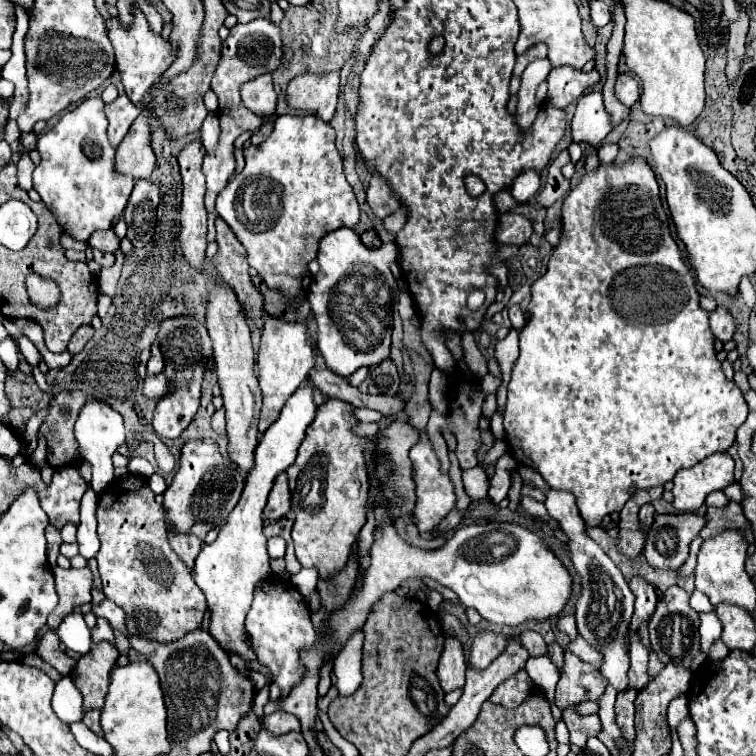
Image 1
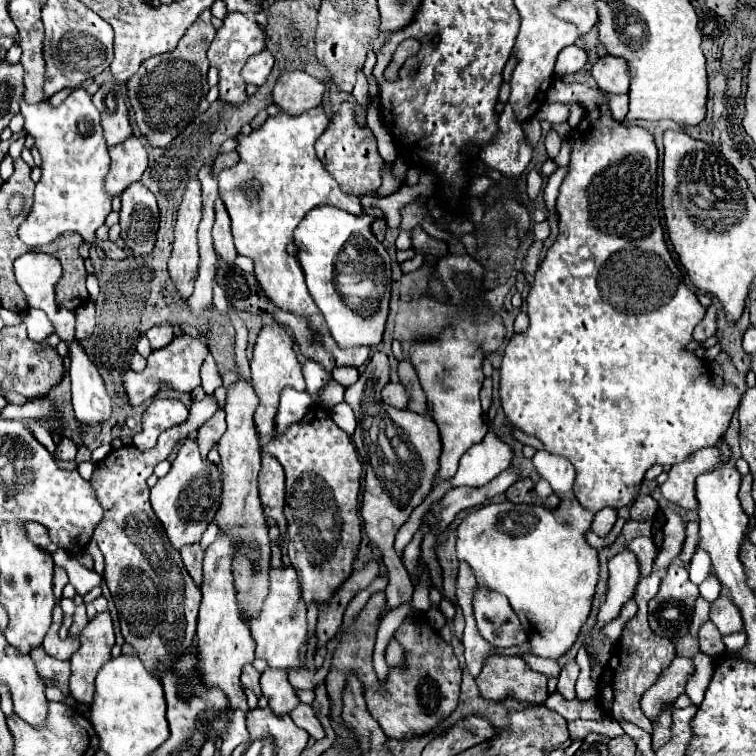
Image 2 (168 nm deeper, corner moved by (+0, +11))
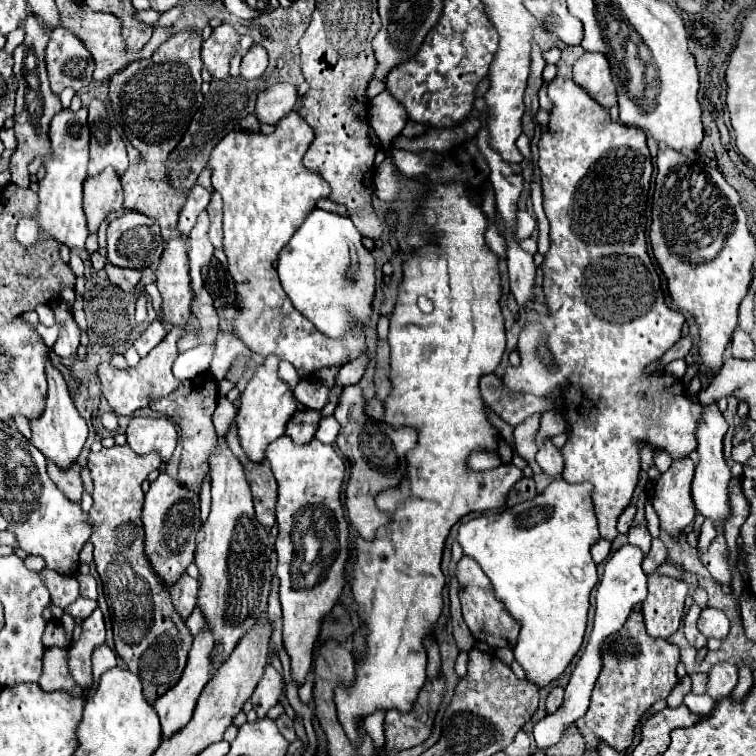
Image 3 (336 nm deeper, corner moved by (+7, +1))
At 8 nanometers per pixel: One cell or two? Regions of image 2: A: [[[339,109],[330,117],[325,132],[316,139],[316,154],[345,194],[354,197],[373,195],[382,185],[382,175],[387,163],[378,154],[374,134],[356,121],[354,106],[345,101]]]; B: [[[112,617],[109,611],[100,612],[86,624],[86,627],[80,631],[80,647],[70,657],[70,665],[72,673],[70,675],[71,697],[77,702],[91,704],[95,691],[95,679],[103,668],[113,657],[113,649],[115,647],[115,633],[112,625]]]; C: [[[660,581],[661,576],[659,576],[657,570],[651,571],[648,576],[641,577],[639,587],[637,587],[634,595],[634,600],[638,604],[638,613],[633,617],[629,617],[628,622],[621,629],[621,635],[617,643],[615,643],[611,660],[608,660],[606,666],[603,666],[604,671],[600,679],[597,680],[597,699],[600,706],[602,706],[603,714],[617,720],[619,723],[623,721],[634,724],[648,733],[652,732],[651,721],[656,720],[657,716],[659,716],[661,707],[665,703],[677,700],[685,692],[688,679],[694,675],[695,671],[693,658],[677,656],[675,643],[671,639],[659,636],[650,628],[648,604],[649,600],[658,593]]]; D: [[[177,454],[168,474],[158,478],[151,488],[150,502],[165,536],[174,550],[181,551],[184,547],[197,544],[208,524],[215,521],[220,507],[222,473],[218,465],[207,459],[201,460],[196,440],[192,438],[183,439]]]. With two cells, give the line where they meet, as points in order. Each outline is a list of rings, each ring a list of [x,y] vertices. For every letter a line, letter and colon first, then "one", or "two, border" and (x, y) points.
A: one
B: one
C: two, border (677, 656), (642, 695), (640, 706), (644, 715), (650, 721)
D: one

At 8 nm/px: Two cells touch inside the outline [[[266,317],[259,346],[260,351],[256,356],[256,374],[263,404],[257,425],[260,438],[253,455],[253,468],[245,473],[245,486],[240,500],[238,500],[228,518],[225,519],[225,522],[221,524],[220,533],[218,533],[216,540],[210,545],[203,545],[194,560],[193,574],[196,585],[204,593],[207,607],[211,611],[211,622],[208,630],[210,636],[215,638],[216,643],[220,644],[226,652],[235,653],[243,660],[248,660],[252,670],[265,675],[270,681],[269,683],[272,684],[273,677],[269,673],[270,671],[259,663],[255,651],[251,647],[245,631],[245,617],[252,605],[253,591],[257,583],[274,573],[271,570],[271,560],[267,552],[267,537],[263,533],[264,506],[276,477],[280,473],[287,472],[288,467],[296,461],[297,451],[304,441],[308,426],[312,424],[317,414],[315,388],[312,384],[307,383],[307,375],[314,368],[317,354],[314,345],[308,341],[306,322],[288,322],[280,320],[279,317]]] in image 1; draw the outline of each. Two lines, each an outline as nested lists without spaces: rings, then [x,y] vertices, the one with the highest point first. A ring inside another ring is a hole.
[[[266,317],[259,346],[260,351],[256,356],[256,374],[263,397],[257,425],[260,437],[274,421],[278,420],[288,398],[307,383],[307,375],[314,368],[317,356],[314,345],[308,341],[306,322],[288,322],[280,320],[279,317]]]
[[[305,383],[284,404],[278,420],[259,438],[253,455],[253,468],[245,473],[245,486],[236,507],[221,524],[220,533],[210,545],[203,545],[194,560],[193,574],[199,589],[205,595],[211,611],[209,634],[226,652],[248,660],[253,671],[265,675],[272,684],[270,671],[260,664],[245,631],[245,617],[253,602],[257,583],[271,574],[271,560],[267,552],[267,537],[263,533],[263,512],[276,477],[287,472],[296,461],[297,451],[304,441],[308,426],[317,414],[315,388]]]

